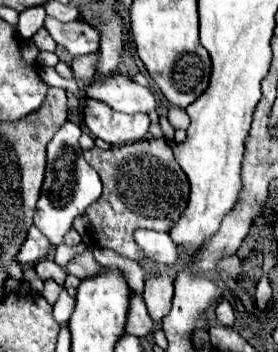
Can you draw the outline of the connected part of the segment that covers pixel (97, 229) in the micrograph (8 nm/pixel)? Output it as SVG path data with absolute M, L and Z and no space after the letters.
M139 140L109 150L95 146L91 150L83 150L83 156L103 182L101 198L85 210L85 216L91 222L95 246L109 248L135 262L145 260L145 254L133 240L133 232L139 228L169 232L187 208L189 182L177 164L173 150L165 140Z

